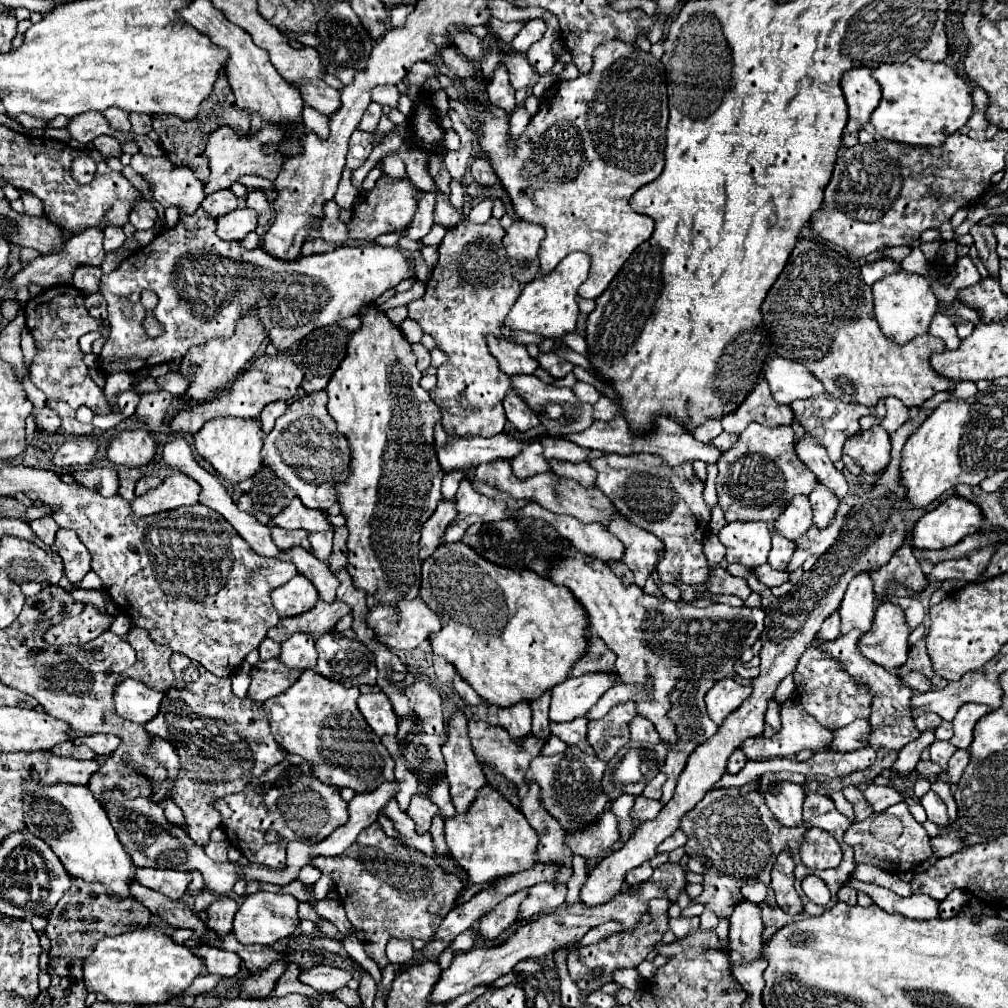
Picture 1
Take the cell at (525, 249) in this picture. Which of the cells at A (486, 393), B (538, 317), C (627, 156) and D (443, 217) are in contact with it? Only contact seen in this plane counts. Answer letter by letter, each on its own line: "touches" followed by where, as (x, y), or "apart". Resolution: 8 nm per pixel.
A: touches (509, 260)
B: touches (531, 280)
C: touches (541, 241)
D: apart

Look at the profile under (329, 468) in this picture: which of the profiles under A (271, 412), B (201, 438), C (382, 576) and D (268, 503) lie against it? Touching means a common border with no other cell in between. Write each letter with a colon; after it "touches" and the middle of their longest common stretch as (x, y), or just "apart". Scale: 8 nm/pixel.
A: touches (277, 418)
B: touches (262, 448)
C: touches (345, 438)
D: touches (281, 478)

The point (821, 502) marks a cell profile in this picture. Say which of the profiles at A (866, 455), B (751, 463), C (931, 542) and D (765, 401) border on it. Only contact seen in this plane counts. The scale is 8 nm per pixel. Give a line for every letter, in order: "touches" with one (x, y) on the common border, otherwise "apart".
A: apart
B: touches (812, 489)
C: apart
D: apart

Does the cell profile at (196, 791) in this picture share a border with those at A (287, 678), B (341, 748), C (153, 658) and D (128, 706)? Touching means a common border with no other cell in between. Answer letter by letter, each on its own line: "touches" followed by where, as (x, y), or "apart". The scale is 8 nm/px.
A: touches (254, 700)
B: touches (270, 729)
C: touches (172, 671)
D: touches (157, 711)

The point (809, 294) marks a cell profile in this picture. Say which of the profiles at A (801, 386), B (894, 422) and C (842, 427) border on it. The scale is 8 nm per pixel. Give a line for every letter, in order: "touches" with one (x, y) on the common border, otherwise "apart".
A: touches (805, 368)
B: touches (898, 399)
C: touches (833, 396)

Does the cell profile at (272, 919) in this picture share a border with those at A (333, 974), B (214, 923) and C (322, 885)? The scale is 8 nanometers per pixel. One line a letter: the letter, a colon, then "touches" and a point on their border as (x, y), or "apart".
A: apart
B: touches (233, 919)
C: apart

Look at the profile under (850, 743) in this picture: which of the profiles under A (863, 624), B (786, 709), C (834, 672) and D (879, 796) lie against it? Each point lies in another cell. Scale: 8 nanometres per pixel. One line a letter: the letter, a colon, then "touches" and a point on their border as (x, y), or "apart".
A: apart
B: touches (830, 738)
C: touches (849, 723)
D: apart

